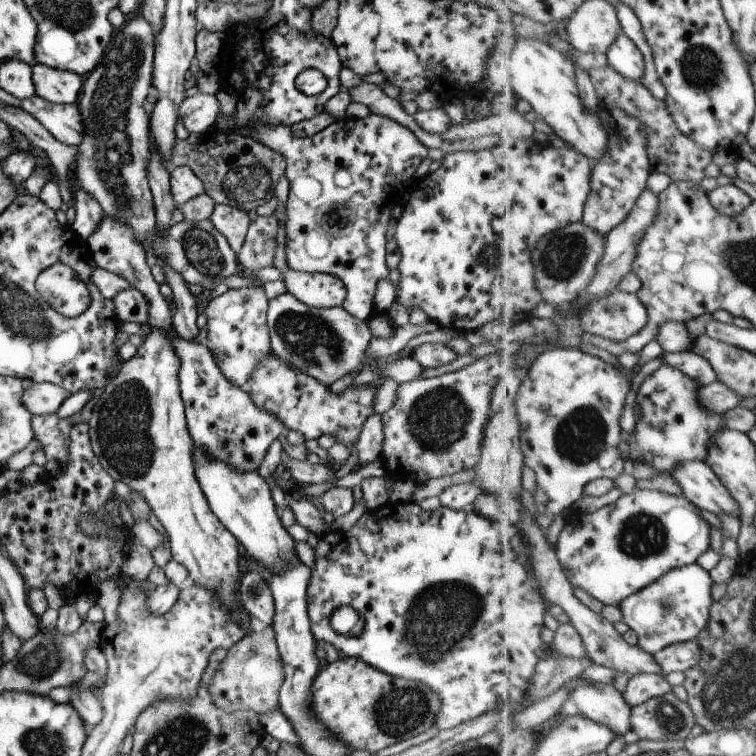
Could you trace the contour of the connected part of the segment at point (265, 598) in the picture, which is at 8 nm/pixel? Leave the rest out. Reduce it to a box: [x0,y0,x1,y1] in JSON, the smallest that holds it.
[239,570,276,626]

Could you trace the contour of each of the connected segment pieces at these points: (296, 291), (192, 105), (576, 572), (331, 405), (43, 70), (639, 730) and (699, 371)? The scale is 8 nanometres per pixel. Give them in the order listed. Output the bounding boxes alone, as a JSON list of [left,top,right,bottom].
[[283,270,346,307],[178,91,220,133],[557,487,714,606],[245,351,379,447],[31,63,84,104],[632,692,697,741],[662,352,717,386]]

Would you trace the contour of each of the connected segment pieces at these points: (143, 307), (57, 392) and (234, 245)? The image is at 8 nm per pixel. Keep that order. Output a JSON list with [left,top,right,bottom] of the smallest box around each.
[[109,288,148,324],[22,383,68,415],[209,203,250,255]]

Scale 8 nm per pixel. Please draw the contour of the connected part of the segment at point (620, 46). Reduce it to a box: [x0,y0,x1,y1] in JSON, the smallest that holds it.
[607,33,646,82]

